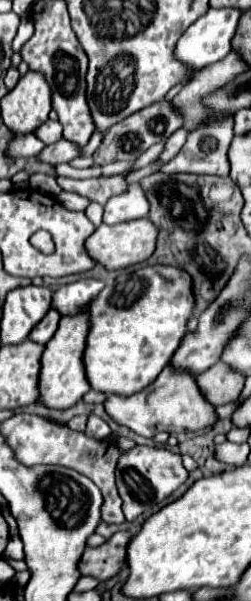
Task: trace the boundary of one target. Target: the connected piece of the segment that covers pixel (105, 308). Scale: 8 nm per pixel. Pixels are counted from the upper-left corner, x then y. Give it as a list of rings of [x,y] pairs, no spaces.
[[[151,264],[135,268],[131,272],[123,270],[111,284],[105,286],[105,290],[89,306],[91,330],[87,336],[83,360],[91,388],[97,392],[105,394],[113,392],[121,396],[131,396],[147,388],[157,378],[157,374],[169,364],[171,356],[179,348],[187,332],[187,322],[193,316],[193,308],[195,308],[193,278],[185,270],[171,264]]]

